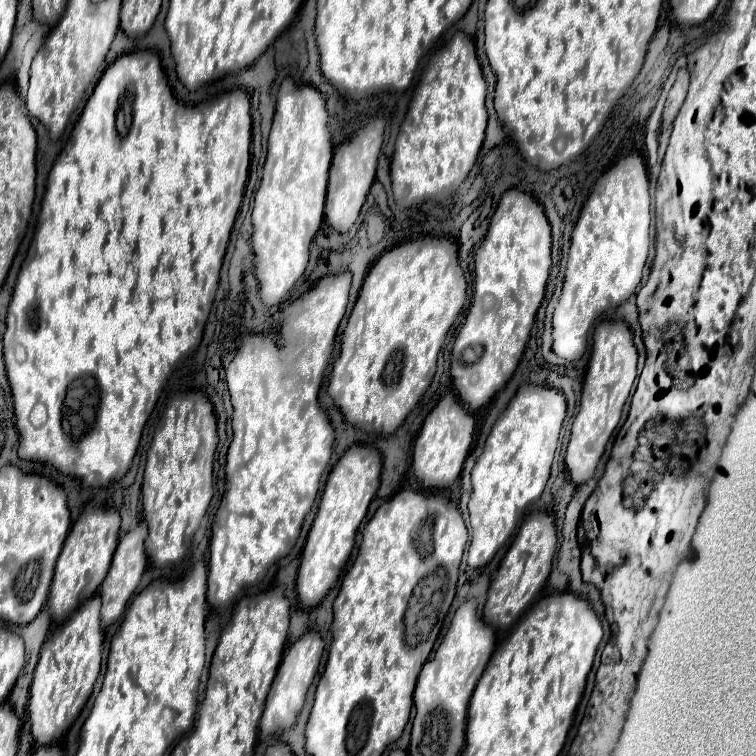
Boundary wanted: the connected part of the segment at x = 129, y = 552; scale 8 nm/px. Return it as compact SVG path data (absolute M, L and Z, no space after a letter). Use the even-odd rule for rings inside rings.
M139 522L137 528L133 528L131 532L127 532L117 550L115 550L115 556L113 556L113 564L111 564L111 570L107 574L107 578L103 580L101 588L99 588L99 594L101 594L101 600L103 600L103 606L101 606L101 626L107 628L111 626L115 620L121 618L121 614L125 612L127 608L127 602L129 598L133 596L135 588L139 586L139 580L145 572L145 566L147 566L147 556L145 556L145 536L147 536L147 524L145 522Z

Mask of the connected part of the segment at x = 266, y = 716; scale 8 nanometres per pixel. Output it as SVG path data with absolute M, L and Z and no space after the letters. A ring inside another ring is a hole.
M307 632L303 634L285 654L281 666L279 666L279 672L273 680L273 686L269 690L269 696L267 696L267 702L265 702L265 710L263 710L263 716L261 716L261 724L259 724L259 730L261 730L261 738L267 738L267 736L273 736L275 732L279 730L287 730L287 728L293 728L293 724L297 722L297 716L305 704L305 698L307 698L307 690L319 670L319 662L321 662L321 654L323 654L323 638L317 634L317 632Z

